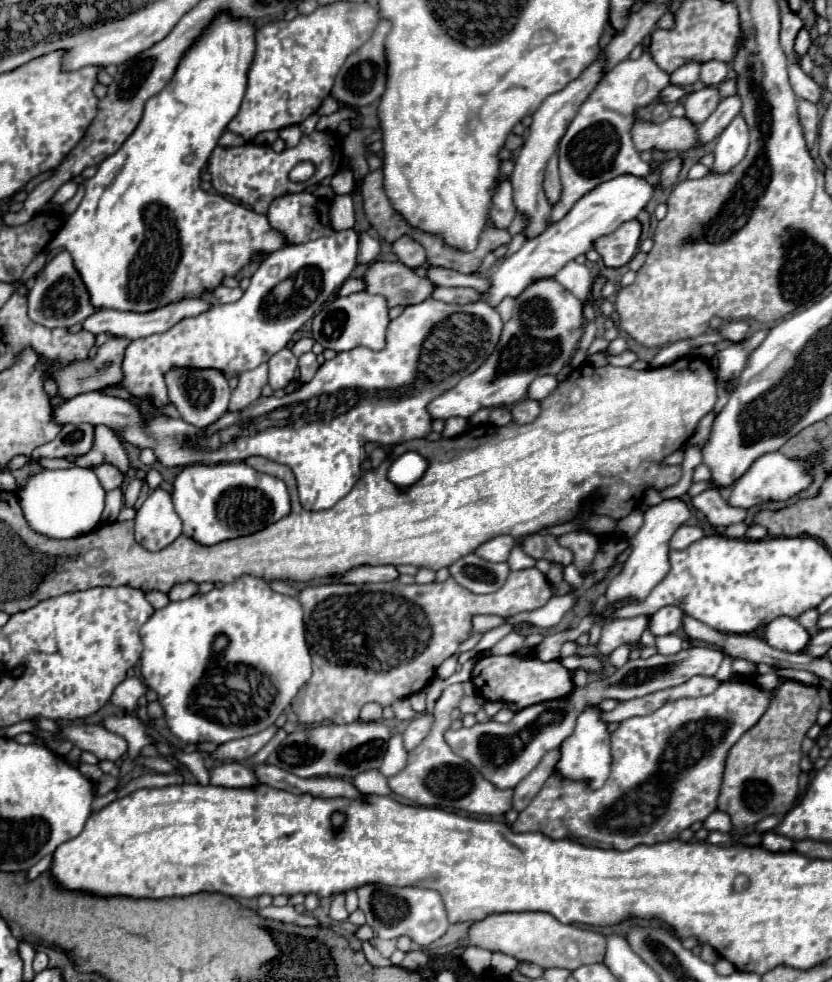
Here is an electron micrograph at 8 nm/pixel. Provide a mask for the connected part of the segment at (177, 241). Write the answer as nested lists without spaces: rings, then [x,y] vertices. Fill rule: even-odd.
[[[218,12],[214,16],[214,20],[204,28],[202,36],[184,52],[180,64],[176,66],[176,72],[172,76],[172,80],[164,86],[162,92],[158,92],[156,96],[152,96],[146,106],[144,106],[144,114],[140,124],[136,126],[136,130],[128,136],[128,140],[120,146],[120,150],[112,156],[108,156],[100,166],[98,172],[90,178],[84,180],[84,198],[78,204],[76,212],[66,220],[66,224],[62,228],[58,228],[58,232],[54,234],[54,238],[50,240],[50,244],[46,246],[48,250],[58,250],[64,248],[72,254],[72,260],[76,264],[76,270],[80,272],[90,296],[92,296],[92,304],[96,304],[98,308],[116,308],[116,310],[134,310],[134,312],[148,312],[152,308],[164,306],[168,302],[180,300],[180,298],[196,298],[202,296],[206,290],[212,290],[216,286],[220,286],[224,276],[234,276],[238,270],[242,270],[246,264],[250,264],[250,256],[254,252],[262,252],[262,254],[272,254],[280,248],[286,246],[286,238],[282,232],[274,230],[268,222],[268,218],[264,214],[258,214],[250,208],[244,208],[242,204],[236,204],[224,196],[218,194],[208,194],[204,190],[200,190],[200,170],[204,168],[212,148],[218,144],[218,138],[222,136],[222,132],[226,130],[228,122],[238,114],[244,92],[246,92],[246,80],[248,80],[248,68],[254,60],[254,50],[256,50],[256,26],[250,18],[236,18],[230,12]],[[194,154],[194,160],[188,164],[186,156]]]

